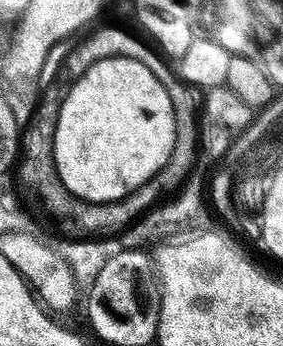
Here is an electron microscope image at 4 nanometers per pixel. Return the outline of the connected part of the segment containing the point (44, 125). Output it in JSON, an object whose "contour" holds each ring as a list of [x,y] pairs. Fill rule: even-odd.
{"contour":[[[169,64],[158,65],[156,79],[160,79],[164,91],[168,91],[168,99],[172,99],[172,105],[178,105],[178,116],[174,118],[176,123],[174,150],[168,163],[152,180],[119,201],[85,201],[72,195],[72,191],[68,191],[68,187],[64,187],[64,183],[56,171],[54,144],[56,143],[56,127],[60,119],[60,107],[66,98],[67,86],[54,81],[46,90],[44,88],[41,90],[30,121],[20,129],[20,156],[16,162],[16,173],[22,176],[23,183],[38,196],[38,201],[46,208],[47,215],[67,233],[65,234],[67,238],[117,238],[139,217],[149,213],[163,199],[169,198],[195,168],[196,154],[200,148],[200,133],[198,137],[200,113],[199,110],[198,113],[196,111],[195,90],[189,85],[182,89],[186,82]]]}

